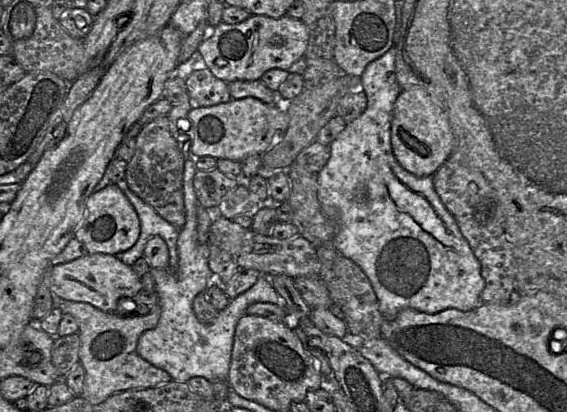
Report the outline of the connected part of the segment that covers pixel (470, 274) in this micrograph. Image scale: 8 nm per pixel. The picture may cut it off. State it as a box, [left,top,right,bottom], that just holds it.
[317,20,485,320]

